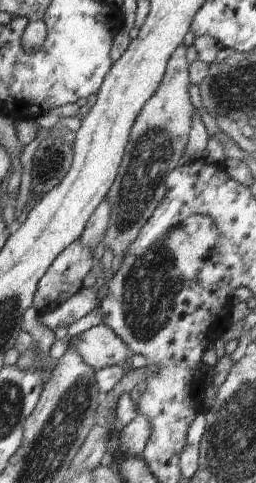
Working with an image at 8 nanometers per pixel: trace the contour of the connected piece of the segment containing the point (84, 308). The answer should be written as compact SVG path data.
M83 286L81 291L78 291L78 294L70 297L58 309L41 313L35 317L38 319L38 323L40 323L41 319L44 327L56 332L58 327L62 327L62 325L70 326L91 311L94 311L98 306L98 290L94 287Z

